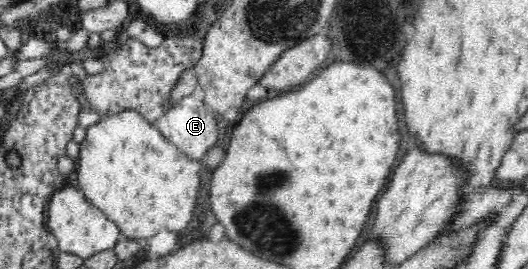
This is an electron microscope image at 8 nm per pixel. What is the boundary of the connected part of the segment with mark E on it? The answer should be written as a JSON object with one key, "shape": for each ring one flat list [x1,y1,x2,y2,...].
{"shape":[[191,94,183,97,180,102,173,103,172,106,155,121,155,125,165,138,175,144,185,155,199,160,205,156,209,148,212,148,215,143,217,143,217,118,216,114,214,114,201,99,197,99,197,97,193,97]]}

